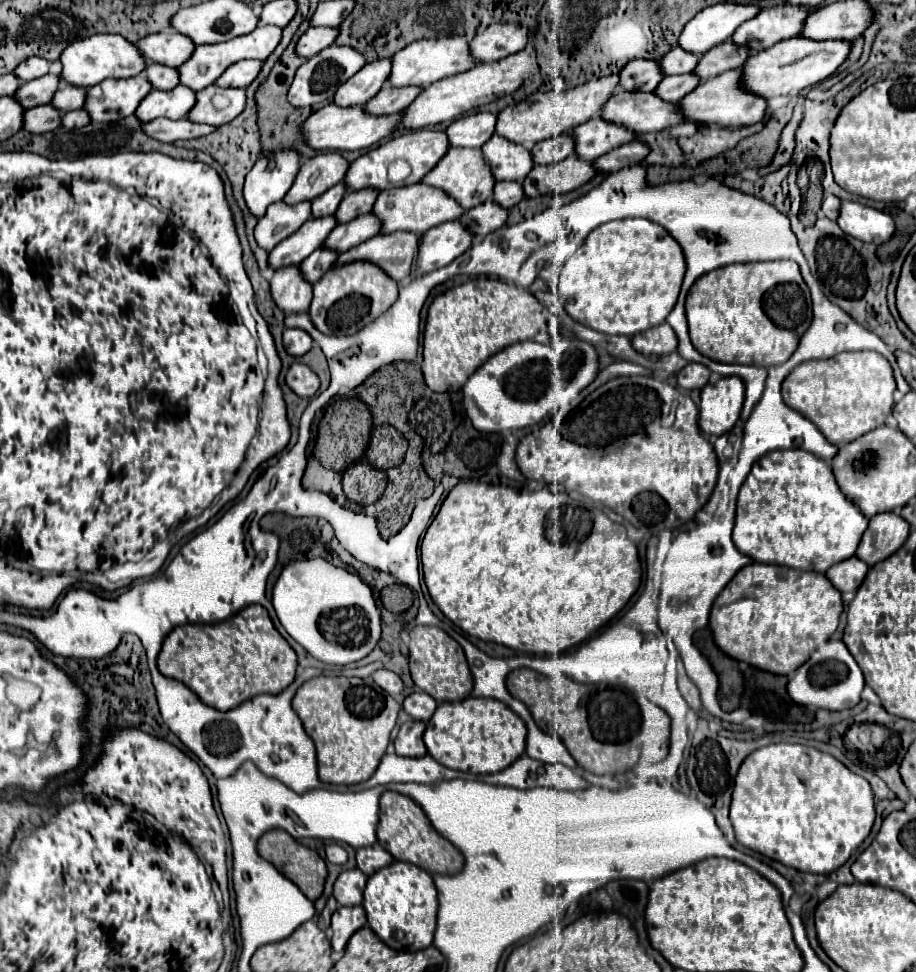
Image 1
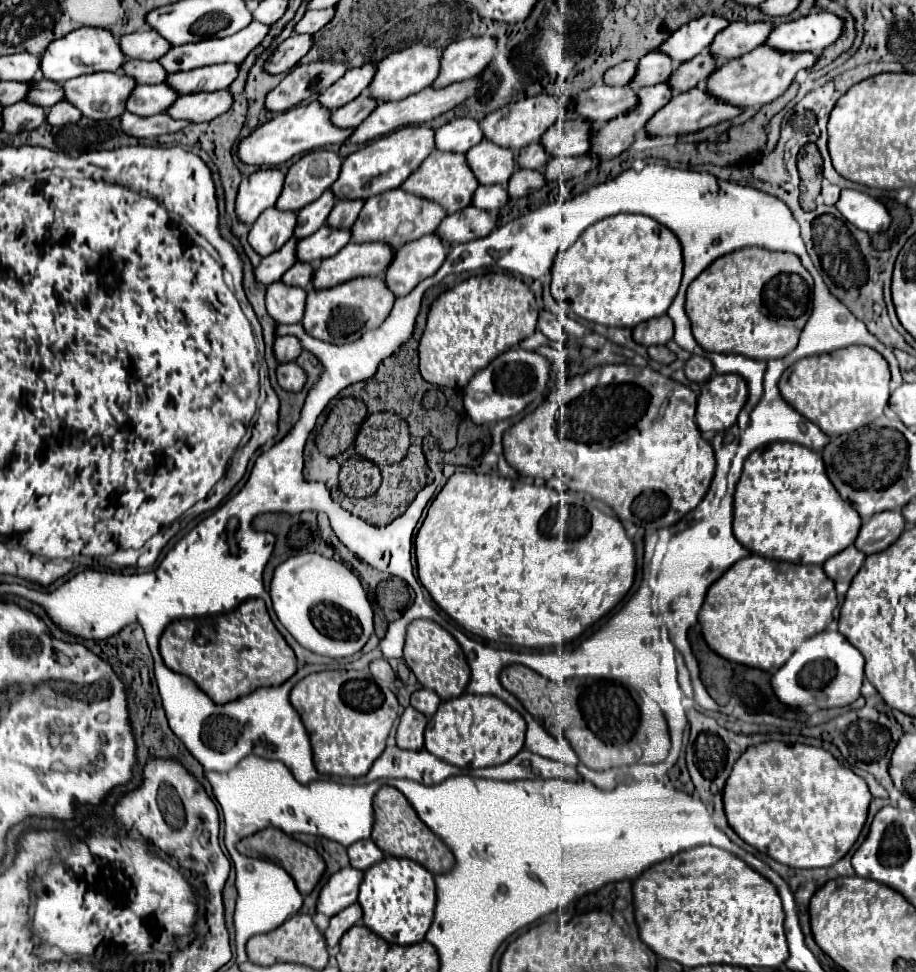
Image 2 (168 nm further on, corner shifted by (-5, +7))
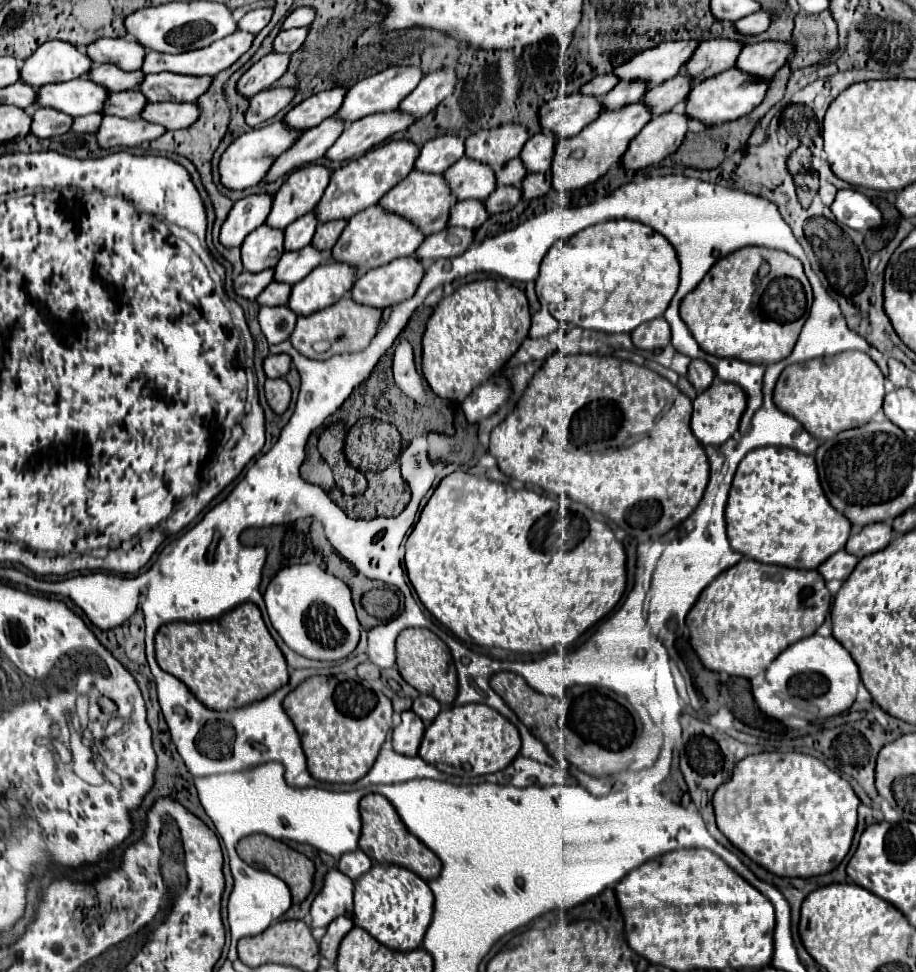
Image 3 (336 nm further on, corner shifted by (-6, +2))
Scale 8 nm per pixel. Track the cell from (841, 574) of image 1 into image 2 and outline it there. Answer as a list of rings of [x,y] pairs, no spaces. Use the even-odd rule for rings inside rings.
[[[849,546],[843,552],[831,556],[823,564],[823,570],[829,574],[829,578],[833,578],[833,582],[851,582],[857,570],[863,566],[863,560],[865,554],[861,554],[855,546]]]

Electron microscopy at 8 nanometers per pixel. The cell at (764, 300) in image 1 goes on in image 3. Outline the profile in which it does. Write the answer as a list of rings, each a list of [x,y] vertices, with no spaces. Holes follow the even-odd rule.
[[[742,247],[706,273],[706,279],[680,303],[682,321],[710,355],[770,365],[786,359],[808,319],[812,287],[800,259],[766,247]]]

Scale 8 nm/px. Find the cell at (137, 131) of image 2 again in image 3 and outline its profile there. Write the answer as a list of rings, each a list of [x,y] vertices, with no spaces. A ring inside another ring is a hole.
[[[106,115],[102,119],[100,131],[98,131],[98,143],[104,149],[110,147],[136,147],[142,145],[144,141],[158,139],[164,135],[166,129],[156,123],[146,123],[144,119],[122,119],[122,117],[112,117]]]

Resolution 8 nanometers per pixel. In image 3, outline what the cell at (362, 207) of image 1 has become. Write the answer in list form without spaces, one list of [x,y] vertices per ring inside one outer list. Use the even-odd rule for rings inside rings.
[[[342,219],[320,223],[318,229],[316,229],[316,235],[312,239],[312,245],[318,247],[318,249],[330,249],[338,241],[338,235],[344,231],[346,223],[348,221],[342,221]]]

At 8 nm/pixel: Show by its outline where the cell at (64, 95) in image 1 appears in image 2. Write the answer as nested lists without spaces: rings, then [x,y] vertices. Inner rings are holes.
[[[35,76],[29,82],[29,92],[27,92],[25,100],[27,102],[33,102],[37,106],[49,108],[55,102],[61,102],[61,86],[57,82],[51,82],[51,80],[45,80],[45,78]]]

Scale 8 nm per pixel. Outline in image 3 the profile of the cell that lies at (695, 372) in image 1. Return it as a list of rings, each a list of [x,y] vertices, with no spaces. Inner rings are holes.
[[[692,359],[688,367],[688,379],[696,387],[696,391],[704,391],[714,383],[714,367],[702,359]]]

